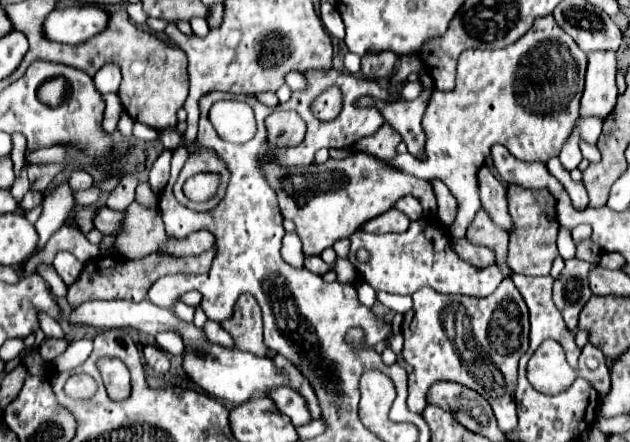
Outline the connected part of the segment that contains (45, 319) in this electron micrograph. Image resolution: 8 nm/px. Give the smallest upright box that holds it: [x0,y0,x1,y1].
[37,313,63,337]

